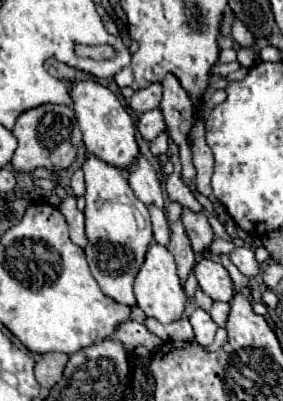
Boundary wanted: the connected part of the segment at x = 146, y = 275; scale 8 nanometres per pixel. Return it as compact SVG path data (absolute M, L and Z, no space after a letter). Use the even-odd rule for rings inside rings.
M151 243L147 257L145 257L145 263L143 263L143 267L135 279L135 297L137 297L137 305L145 311L145 315L155 317L161 323L173 323L173 321L183 317L187 293L185 293L183 281L177 275L175 257L165 245Z

